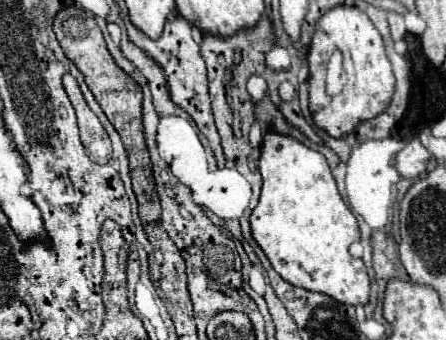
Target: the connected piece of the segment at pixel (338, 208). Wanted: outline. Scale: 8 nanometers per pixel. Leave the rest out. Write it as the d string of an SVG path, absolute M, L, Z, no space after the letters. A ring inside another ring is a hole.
M267 133L261 147L259 171L263 177L263 187L261 199L251 213L251 231L273 269L295 287L329 295L339 303L365 305L369 301L369 277L363 261L351 257L349 253L351 243L359 239L359 225L355 215L341 199L325 157L309 147L303 147L293 137Z

